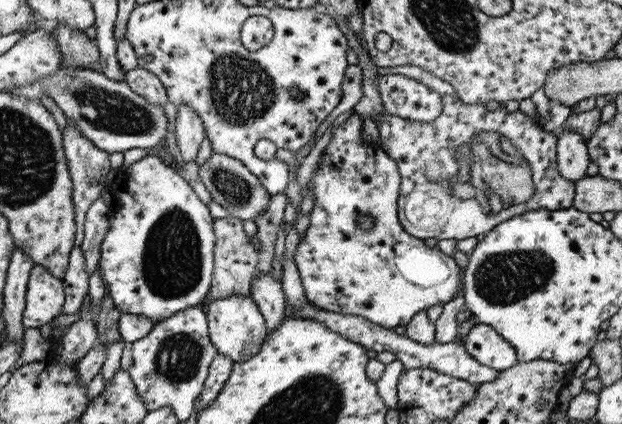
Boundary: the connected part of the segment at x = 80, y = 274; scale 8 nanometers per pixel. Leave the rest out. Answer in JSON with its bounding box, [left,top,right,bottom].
[60,247,89,314]

